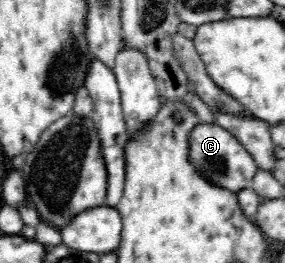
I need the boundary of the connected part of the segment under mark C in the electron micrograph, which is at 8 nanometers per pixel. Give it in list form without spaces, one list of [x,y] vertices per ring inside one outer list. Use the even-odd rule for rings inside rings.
[[[196,123],[189,134],[188,160],[210,184],[232,193],[252,188],[258,165],[245,146],[225,128],[213,123]]]

